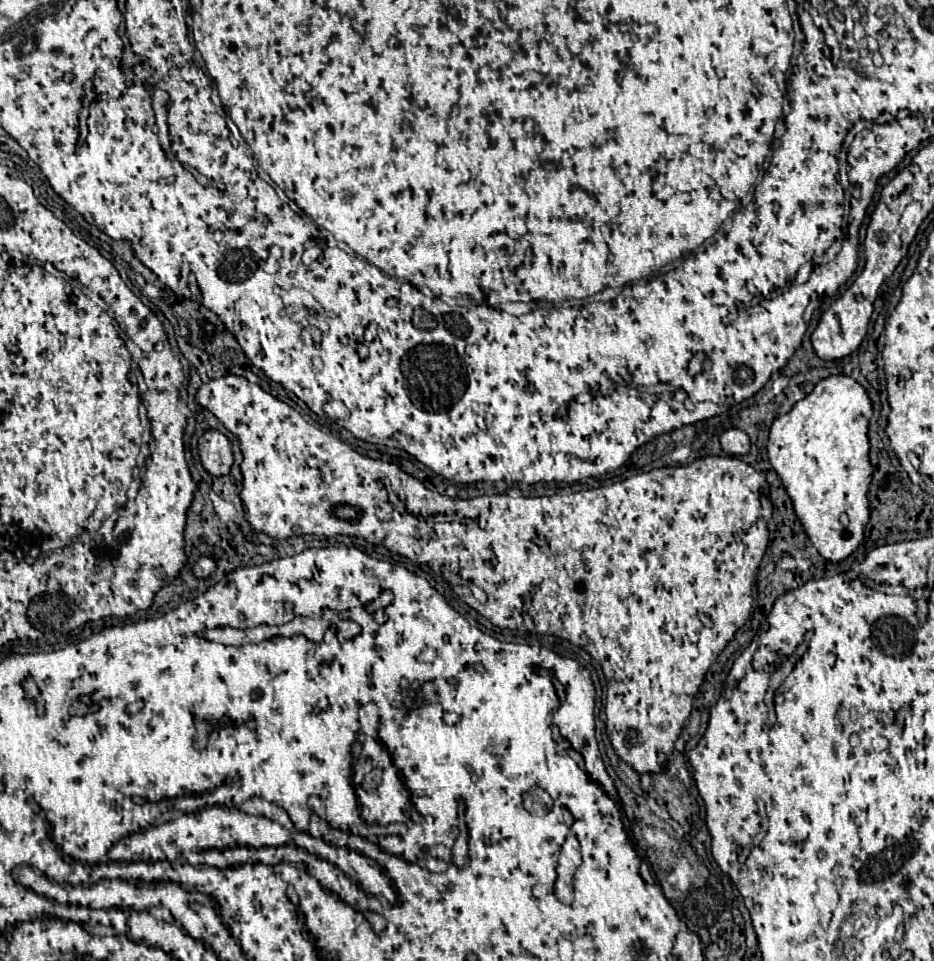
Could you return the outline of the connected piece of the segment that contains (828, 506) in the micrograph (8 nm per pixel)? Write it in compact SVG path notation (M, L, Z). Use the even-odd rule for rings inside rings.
M829 376L823 378L813 388L813 392L807 394L803 400L799 400L787 414L779 416L769 430L769 440L767 440L769 462L783 482L793 502L795 514L803 524L805 534L809 536L811 544L821 554L821 558L829 562L839 562L847 558L851 552L855 552L863 540L863 532L869 522L867 490L871 484L873 470L869 464L867 426L871 414L873 414L871 400L861 384L857 384L849 376ZM843 514L847 514L849 518L847 526L843 524Z

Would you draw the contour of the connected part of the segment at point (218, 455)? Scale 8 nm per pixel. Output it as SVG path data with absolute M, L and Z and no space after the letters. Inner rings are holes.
M207 430L199 438L199 456L211 476L227 476L233 466L233 450L229 438L219 430Z

